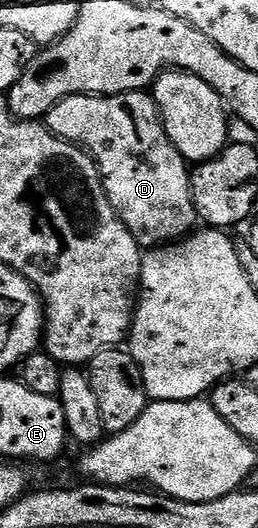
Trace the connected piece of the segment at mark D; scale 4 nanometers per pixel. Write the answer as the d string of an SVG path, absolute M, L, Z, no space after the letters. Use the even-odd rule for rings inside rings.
M152 94L72 95L60 99L43 122L52 135L88 151L101 175L105 196L142 248L168 245L198 226L189 185L190 164L167 137Z

